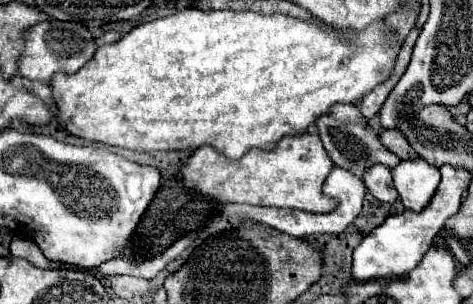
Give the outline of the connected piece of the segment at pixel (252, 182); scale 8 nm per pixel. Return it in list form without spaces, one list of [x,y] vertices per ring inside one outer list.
[[[302,133],[296,137],[282,137],[272,151],[250,149],[236,161],[228,161],[212,147],[198,147],[180,171],[180,179],[186,189],[220,203],[248,203],[326,213],[336,207],[334,201],[322,195],[322,185],[332,167],[332,159],[328,157],[320,137],[316,133]]]

